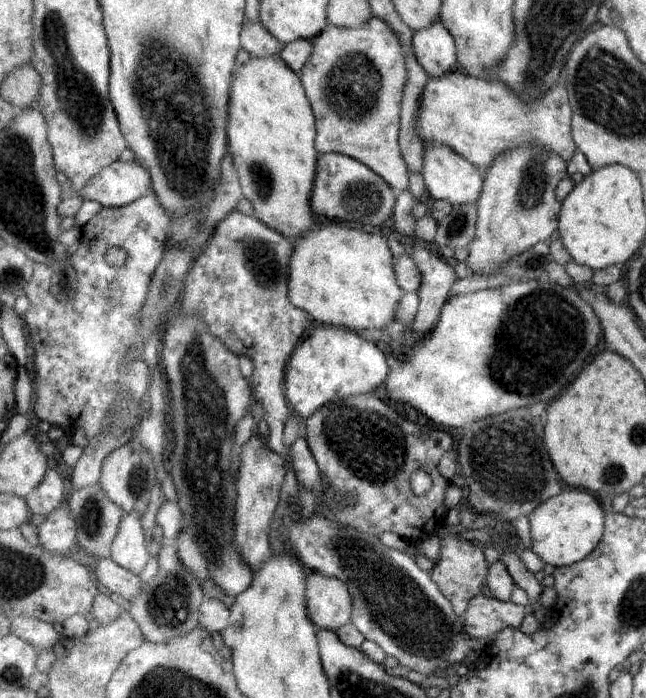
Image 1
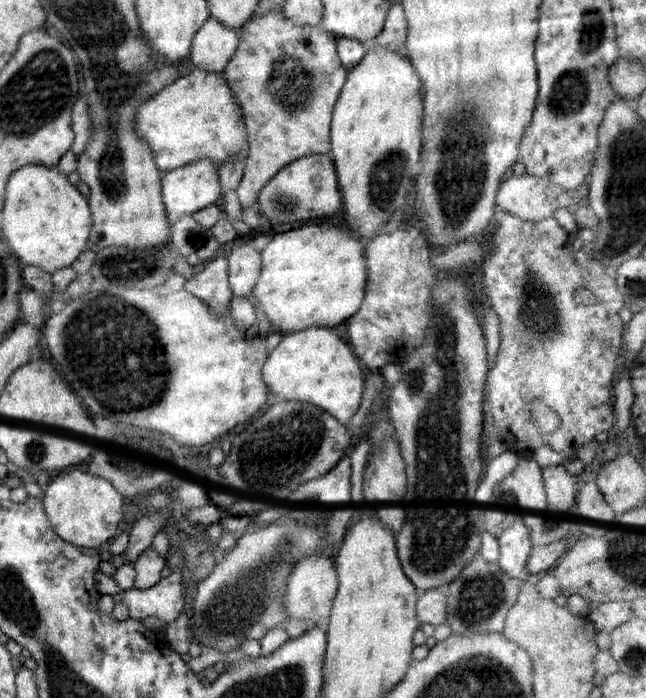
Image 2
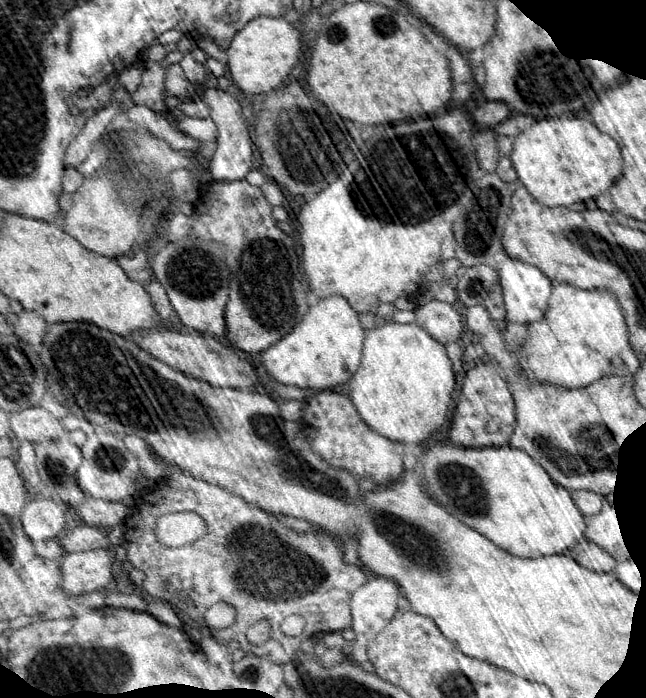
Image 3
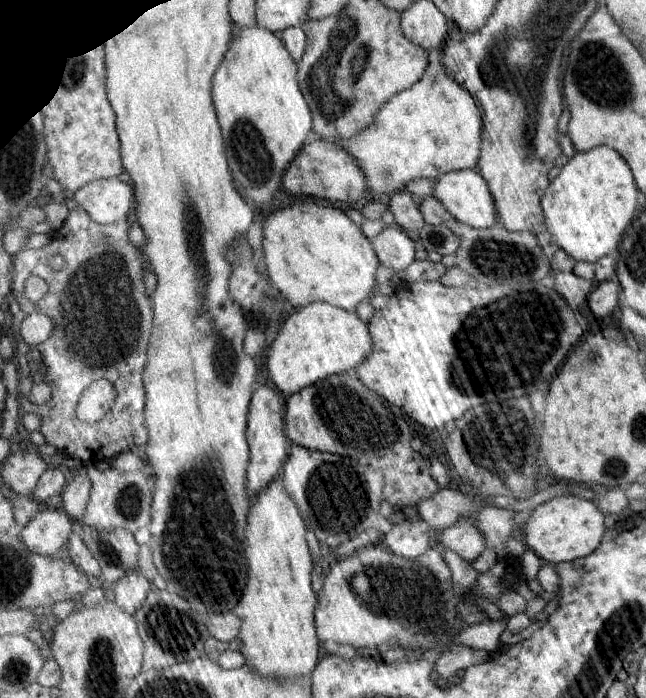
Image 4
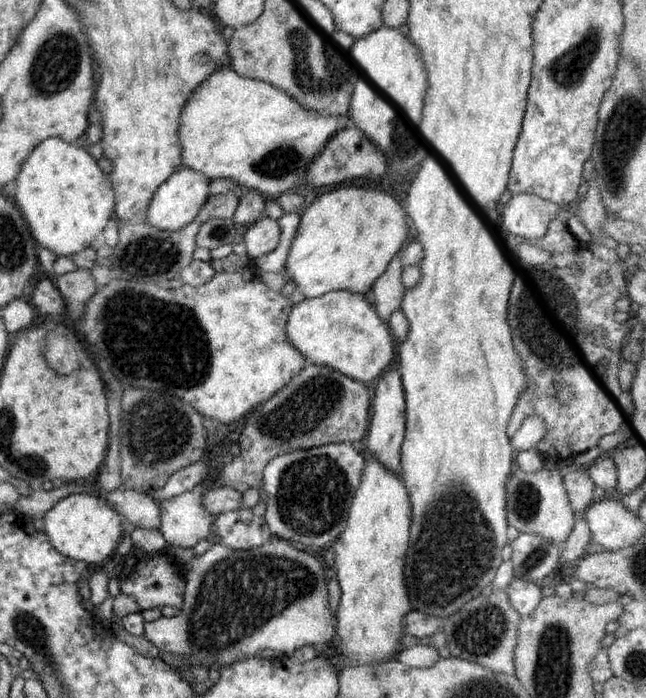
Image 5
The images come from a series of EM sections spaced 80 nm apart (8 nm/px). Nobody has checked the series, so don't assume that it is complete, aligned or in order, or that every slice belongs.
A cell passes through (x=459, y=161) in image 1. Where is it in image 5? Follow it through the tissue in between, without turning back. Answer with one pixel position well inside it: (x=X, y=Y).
(x=177, y=203)

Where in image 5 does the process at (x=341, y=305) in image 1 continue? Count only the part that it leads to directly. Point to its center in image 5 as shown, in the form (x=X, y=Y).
(x=348, y=237)

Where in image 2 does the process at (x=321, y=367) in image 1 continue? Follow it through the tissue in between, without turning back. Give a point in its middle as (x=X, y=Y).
(x=318, y=366)

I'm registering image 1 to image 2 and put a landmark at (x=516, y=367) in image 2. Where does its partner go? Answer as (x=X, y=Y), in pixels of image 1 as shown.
(x=127, y=355)

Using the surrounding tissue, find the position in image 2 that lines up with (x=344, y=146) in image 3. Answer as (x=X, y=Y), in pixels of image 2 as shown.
(x=126, y=435)

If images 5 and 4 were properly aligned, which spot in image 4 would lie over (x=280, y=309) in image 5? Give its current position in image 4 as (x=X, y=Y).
(x=373, y=315)

